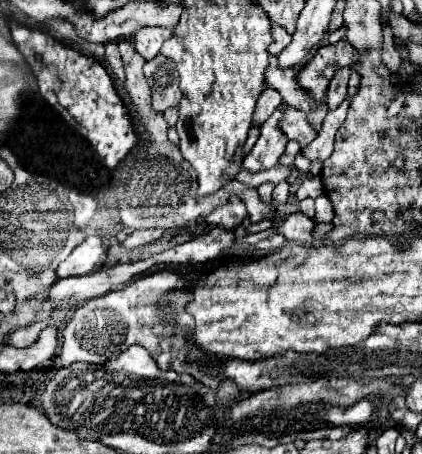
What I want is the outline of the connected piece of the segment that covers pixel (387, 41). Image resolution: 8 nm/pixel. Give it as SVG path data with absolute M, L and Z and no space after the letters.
M385 25L385 29L383 29L383 61L385 61L385 65L389 65L393 79L395 79L395 73L401 67L401 57L397 53L397 49L393 47L393 31L389 25Z

